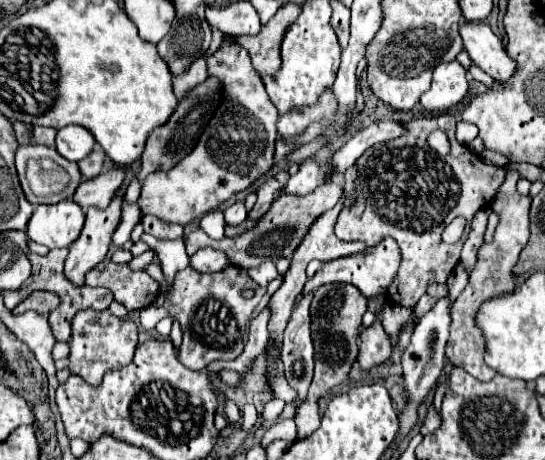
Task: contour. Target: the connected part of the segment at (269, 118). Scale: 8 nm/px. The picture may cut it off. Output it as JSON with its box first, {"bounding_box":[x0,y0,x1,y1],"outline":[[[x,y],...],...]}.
{"bounding_box":[138,36,278,226],"outline":[[[224,36],[220,48],[208,56],[208,74],[222,84],[222,102],[204,128],[194,150],[170,172],[152,172],[144,184],[138,206],[164,222],[186,226],[218,208],[228,198],[264,178],[272,168],[274,142],[278,138],[278,110],[272,106],[262,78],[256,74],[248,50]]]}

